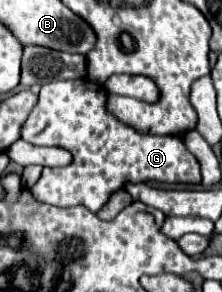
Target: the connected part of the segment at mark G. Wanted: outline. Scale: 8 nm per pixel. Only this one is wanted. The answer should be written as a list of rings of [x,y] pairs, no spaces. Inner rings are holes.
[[[84,79],[44,85],[36,107],[22,125],[22,139],[32,145],[62,147],[72,153],[70,165],[44,167],[38,183],[30,189],[38,201],[56,207],[84,205],[96,213],[110,199],[110,193],[122,189],[124,183],[200,183],[200,165],[178,137],[136,133],[106,111],[104,89]]]

